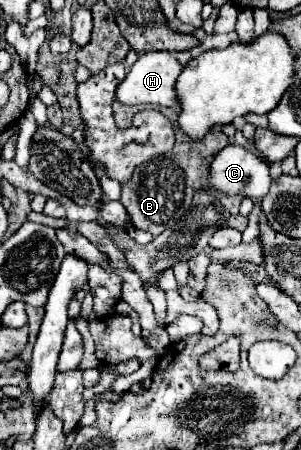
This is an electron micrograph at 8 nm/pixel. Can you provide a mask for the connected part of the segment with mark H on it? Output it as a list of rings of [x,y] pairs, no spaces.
[[[145,52],[131,66],[125,80],[119,84],[115,98],[121,104],[129,104],[129,106],[137,106],[137,104],[175,106],[179,102],[177,92],[175,92],[175,82],[181,72],[183,72],[183,66],[179,64],[179,60],[171,52]]]

